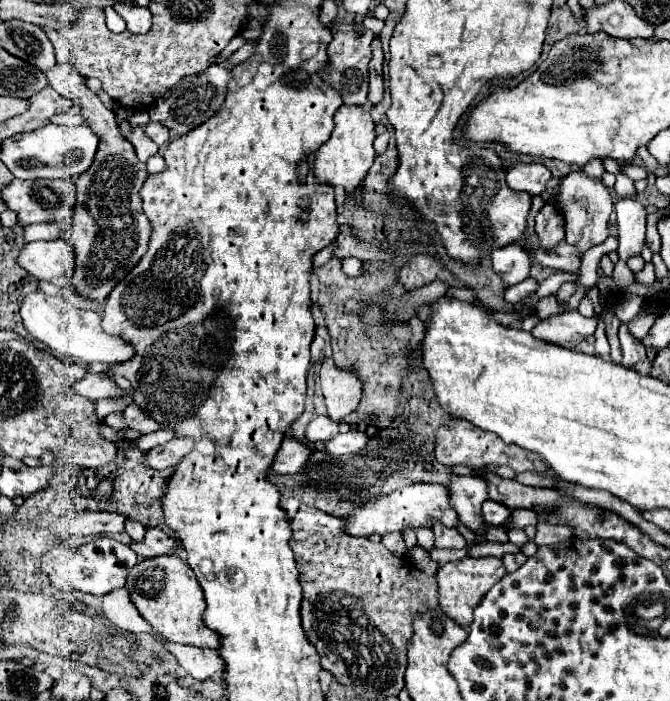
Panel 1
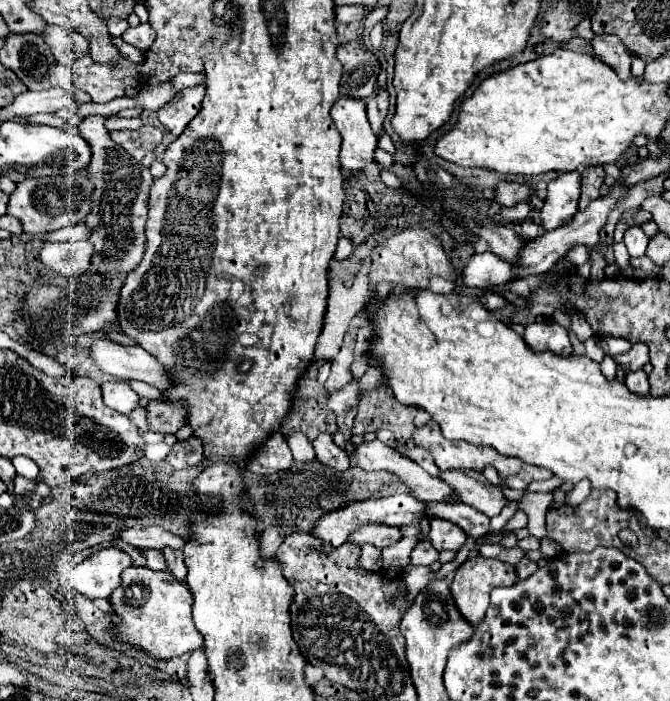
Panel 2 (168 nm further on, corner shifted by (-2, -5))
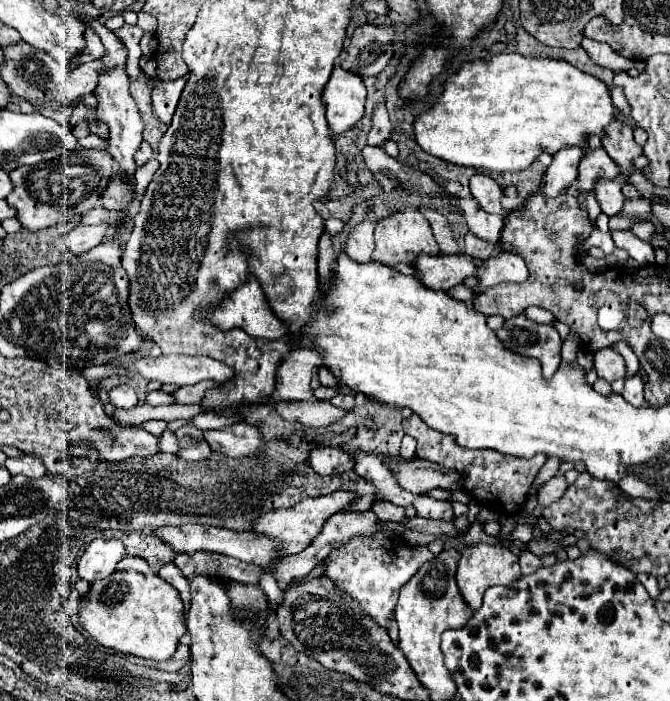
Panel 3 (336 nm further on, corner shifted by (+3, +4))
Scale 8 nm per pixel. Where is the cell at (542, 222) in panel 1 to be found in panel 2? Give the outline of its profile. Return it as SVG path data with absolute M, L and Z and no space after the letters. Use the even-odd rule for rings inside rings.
M579 171L561 173L547 185L545 205L541 209L541 221L547 231L565 225L573 213L577 213L577 201L581 193Z

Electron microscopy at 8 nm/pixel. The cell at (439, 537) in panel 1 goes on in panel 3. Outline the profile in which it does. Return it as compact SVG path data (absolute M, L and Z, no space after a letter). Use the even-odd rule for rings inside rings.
M418 496L416 502L414 502L414 508L416 508L418 516L422 516L422 518L446 520L446 522L452 522L454 520L452 506L446 500L432 500L432 498Z

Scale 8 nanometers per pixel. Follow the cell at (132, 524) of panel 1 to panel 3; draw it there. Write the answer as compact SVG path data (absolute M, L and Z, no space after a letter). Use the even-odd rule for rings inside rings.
M168 562L168 564L162 564L160 568L158 568L158 574L168 582L168 584L172 584L178 592L180 592L180 596L182 596L182 602L184 602L184 608L188 610L188 602L190 602L190 586L188 586L188 580L182 576L182 572L172 564L172 562Z

